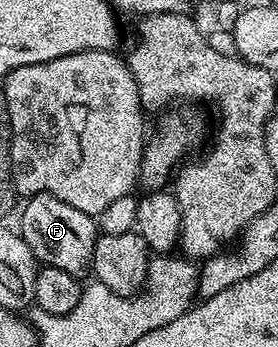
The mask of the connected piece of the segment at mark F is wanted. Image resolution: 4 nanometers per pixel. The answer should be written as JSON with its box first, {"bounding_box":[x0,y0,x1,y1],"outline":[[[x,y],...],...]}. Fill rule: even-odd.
{"bounding_box":[19,195,99,276],"outline":[[[30,195],[24,203],[19,234],[27,241],[38,264],[84,276],[84,271],[86,274],[93,265],[93,250],[99,234],[98,220],[87,213],[79,213],[79,209],[67,205],[67,201],[59,201],[59,197]]]}

